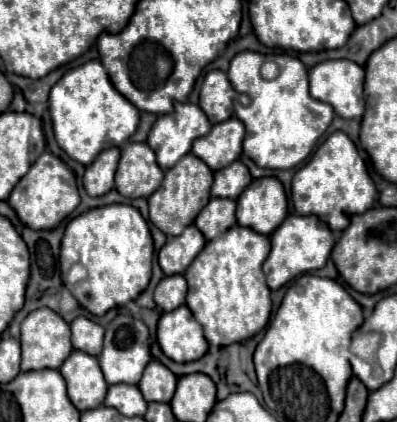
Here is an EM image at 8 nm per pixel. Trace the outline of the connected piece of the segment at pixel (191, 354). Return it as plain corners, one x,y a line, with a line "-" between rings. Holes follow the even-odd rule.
186,305
162,313
158,321
158,343
162,335
162,351
166,357
178,363
188,363
200,359
208,351
208,343
202,335
202,327
192,317
190,309
-
162,321
162,331
160,331

